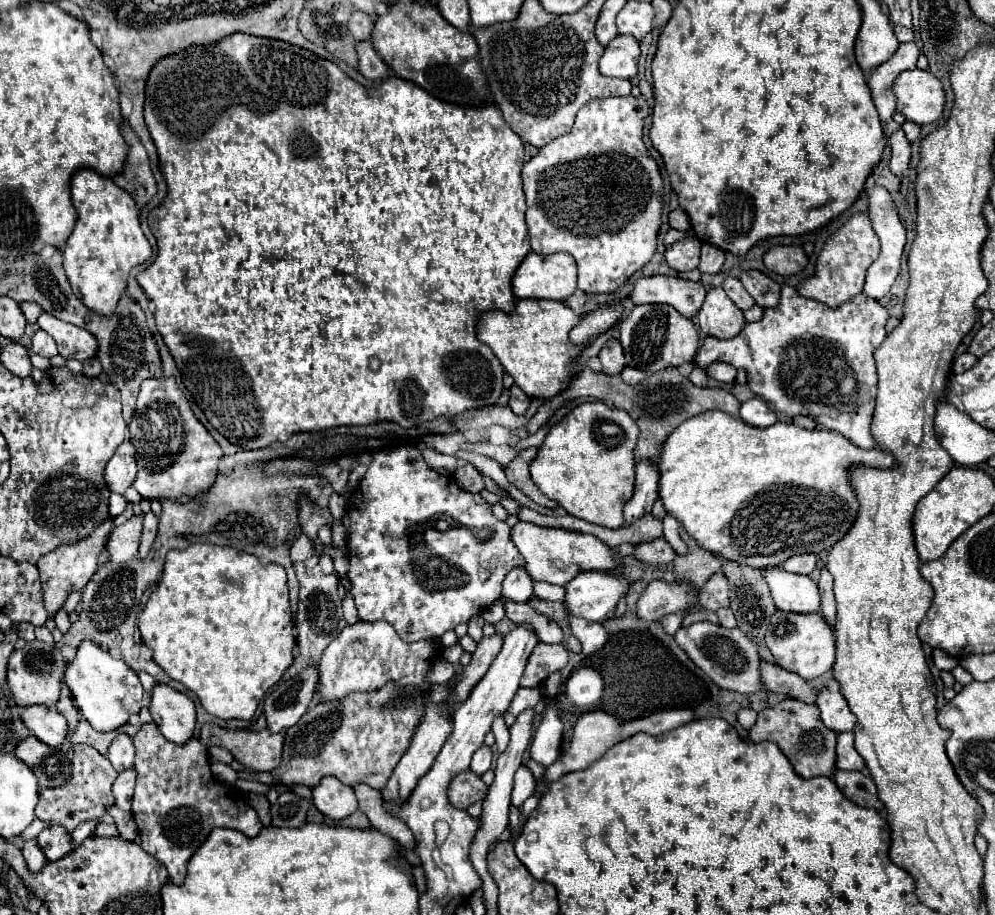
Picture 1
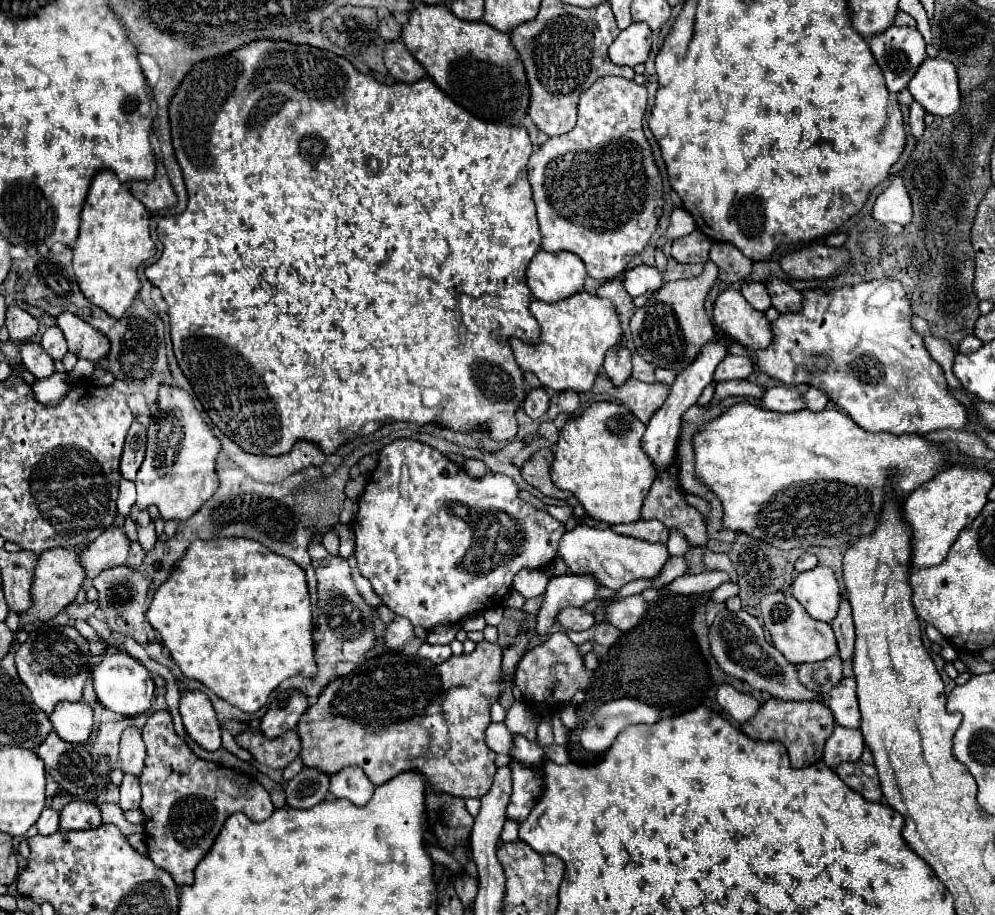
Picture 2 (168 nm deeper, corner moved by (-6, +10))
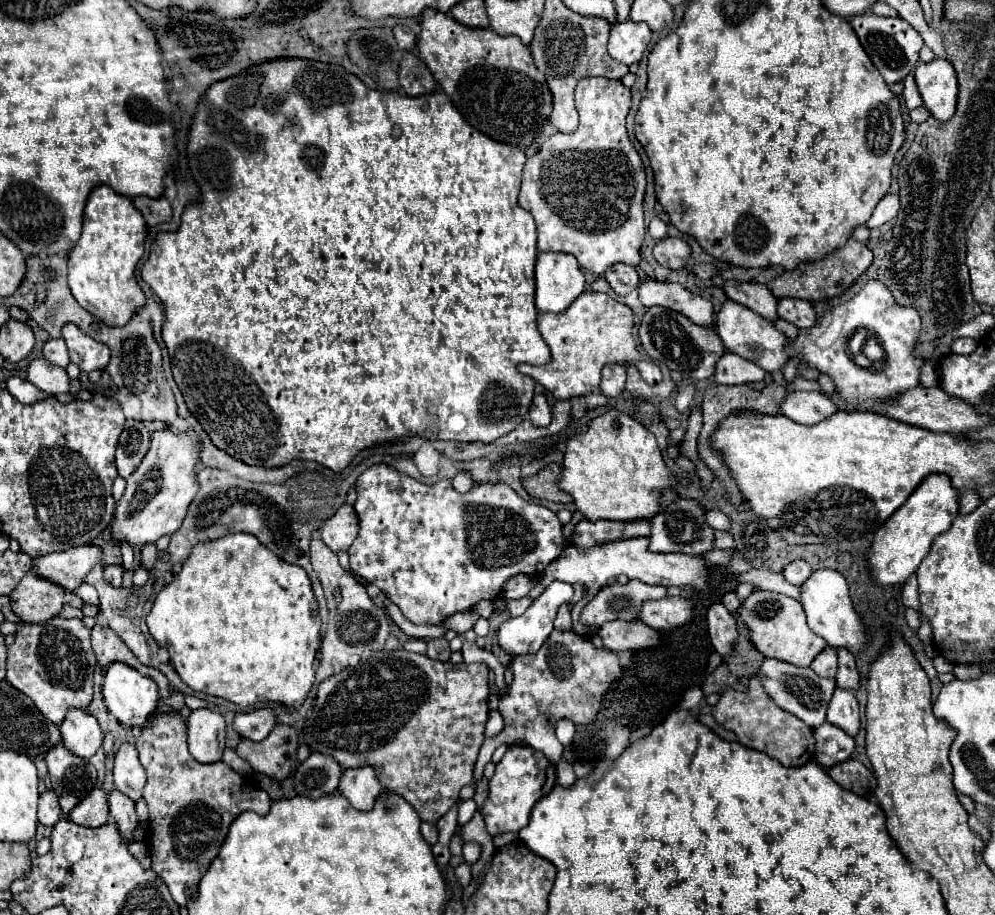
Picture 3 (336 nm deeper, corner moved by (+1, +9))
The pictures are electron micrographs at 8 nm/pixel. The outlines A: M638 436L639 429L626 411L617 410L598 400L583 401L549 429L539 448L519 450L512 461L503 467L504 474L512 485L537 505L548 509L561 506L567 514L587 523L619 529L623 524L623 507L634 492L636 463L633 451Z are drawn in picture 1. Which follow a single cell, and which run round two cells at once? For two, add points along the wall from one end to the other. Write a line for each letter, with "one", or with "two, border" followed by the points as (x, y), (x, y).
A: two, border (538, 448), (536, 455), (528, 464), (530, 478), (543, 494), (555, 500), (559, 505)

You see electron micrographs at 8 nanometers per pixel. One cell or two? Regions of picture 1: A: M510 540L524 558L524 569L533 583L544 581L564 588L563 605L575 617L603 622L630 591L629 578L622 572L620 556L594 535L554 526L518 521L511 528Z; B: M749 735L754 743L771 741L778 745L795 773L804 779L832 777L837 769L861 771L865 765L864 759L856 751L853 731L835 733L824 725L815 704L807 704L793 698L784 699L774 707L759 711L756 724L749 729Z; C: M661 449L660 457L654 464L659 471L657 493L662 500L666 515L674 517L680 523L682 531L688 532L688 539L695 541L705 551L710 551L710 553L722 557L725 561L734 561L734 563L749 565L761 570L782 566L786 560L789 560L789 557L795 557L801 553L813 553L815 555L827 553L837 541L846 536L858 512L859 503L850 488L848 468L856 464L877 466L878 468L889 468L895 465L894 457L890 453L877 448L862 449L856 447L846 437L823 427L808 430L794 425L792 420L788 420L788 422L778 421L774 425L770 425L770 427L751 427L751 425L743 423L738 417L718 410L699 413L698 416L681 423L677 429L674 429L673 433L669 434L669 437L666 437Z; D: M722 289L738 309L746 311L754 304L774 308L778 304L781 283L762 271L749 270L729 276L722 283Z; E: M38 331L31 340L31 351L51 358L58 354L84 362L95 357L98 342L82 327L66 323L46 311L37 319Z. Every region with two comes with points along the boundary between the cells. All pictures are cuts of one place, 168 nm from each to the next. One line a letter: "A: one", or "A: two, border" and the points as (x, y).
A: two, border (621, 571), (587, 569), (574, 576), (564, 587)
B: two, border (839, 734), (835, 745), (835, 766), (837, 768)
C: one
D: two, border (738, 275), (738, 280), (755, 303)
E: two, border (38, 328), (42, 328), (53, 339), (58, 353)

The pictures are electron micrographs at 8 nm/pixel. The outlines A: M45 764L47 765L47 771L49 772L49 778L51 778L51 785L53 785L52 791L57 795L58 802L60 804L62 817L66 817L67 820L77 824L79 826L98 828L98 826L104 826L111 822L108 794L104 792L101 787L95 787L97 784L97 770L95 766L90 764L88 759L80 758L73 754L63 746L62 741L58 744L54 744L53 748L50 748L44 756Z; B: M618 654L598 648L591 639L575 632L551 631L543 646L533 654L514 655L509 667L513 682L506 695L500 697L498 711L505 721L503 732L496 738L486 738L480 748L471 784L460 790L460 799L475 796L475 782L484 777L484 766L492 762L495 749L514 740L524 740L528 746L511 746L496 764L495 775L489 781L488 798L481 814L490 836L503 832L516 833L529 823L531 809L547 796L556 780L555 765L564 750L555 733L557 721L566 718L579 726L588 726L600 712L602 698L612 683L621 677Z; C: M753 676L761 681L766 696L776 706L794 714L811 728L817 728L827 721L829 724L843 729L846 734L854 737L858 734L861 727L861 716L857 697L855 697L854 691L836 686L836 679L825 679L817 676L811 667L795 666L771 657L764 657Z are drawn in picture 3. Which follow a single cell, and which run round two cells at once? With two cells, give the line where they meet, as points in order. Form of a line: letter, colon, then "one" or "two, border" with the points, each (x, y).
A: two, border (96, 787), (93, 787), (66, 816)
B: two, border (528, 745), (540, 751), (553, 764)
C: two, border (836, 686), (830, 695), (825, 710), (826, 720)

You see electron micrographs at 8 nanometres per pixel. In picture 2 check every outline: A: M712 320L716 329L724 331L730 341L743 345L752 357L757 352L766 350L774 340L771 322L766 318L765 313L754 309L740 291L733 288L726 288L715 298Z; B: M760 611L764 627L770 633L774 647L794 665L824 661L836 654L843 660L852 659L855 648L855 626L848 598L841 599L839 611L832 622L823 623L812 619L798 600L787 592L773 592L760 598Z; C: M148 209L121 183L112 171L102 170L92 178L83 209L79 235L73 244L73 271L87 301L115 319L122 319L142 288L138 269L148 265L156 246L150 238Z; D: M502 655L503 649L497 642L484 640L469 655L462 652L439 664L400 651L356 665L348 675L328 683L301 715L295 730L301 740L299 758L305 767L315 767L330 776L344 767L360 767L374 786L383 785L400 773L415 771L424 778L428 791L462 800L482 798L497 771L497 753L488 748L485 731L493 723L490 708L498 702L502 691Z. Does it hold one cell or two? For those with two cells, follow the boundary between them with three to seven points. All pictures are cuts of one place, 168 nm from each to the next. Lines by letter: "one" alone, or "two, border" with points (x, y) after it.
A: one
B: two, border (829, 624), (835, 639), (839, 653)
C: one
D: one

